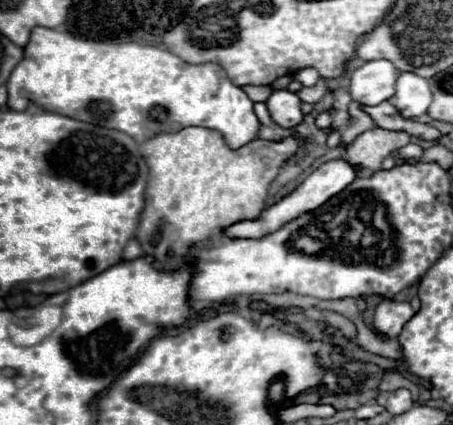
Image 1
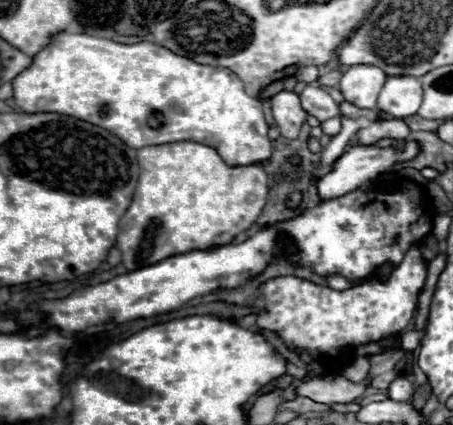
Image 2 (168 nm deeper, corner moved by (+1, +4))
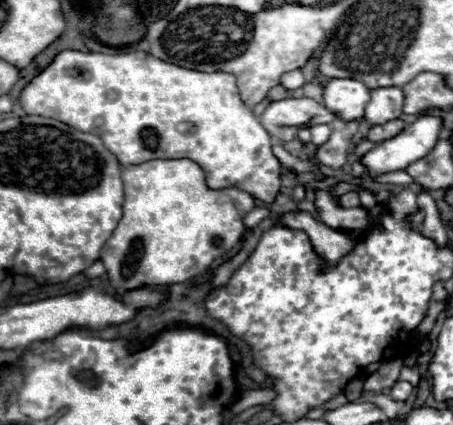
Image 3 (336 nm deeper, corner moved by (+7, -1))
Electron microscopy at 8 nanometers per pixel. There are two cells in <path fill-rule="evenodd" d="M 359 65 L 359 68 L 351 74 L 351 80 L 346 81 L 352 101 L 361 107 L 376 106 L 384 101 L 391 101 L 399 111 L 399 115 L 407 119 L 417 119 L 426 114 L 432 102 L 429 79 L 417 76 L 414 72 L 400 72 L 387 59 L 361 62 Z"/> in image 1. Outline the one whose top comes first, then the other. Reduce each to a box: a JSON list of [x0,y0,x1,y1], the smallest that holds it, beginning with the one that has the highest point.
[[346,59,400,107],[391,72,432,119]]

